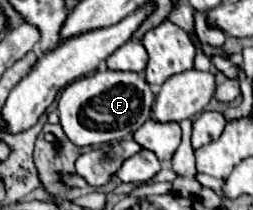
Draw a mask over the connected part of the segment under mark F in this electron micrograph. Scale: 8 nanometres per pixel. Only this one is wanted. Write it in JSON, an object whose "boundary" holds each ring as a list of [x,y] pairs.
{"boundary":[[[96,71],[70,83],[58,99],[60,125],[74,145],[100,145],[130,137],[152,117],[156,93],[142,73],[132,71]]]}

